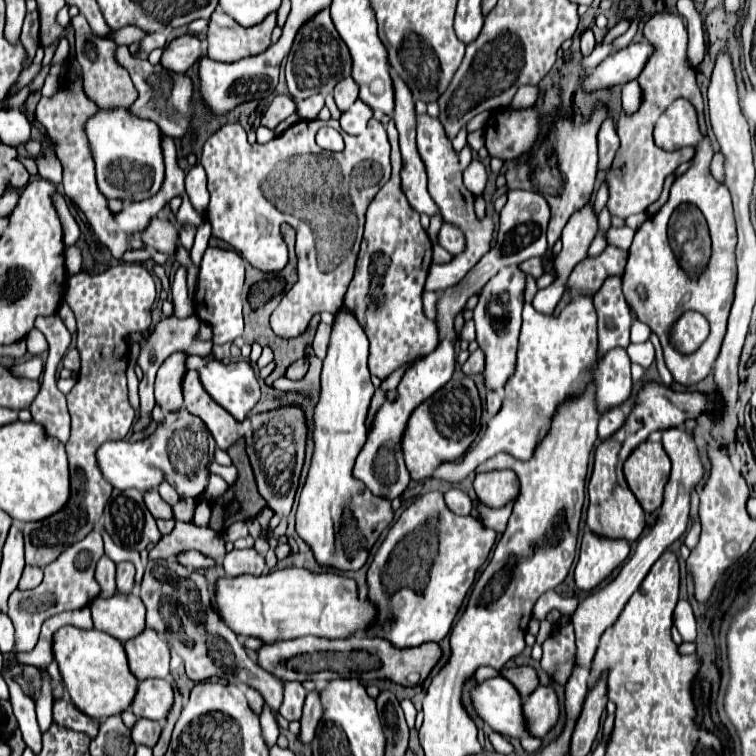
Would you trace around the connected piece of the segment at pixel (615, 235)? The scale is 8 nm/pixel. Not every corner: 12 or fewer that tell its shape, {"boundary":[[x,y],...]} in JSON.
{"boundary":[[611,227],[607,243],[629,249],[635,230],[629,227]]}

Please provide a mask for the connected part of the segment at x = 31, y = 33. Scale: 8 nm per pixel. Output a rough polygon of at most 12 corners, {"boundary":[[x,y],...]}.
{"boundary":[[27,13],[21,43],[27,49],[29,67],[39,47],[39,15]]}

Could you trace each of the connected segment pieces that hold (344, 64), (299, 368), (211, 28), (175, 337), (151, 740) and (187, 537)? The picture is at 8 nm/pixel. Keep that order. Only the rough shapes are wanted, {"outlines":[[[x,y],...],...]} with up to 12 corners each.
{"outlines":[[[329,9],[307,19],[287,55],[295,101],[329,95],[351,55]],[[308,359],[294,362],[285,377],[302,379],[309,369]],[[225,13],[207,25],[207,55],[233,63],[271,45],[269,13],[241,27]],[[163,319],[141,343],[141,413],[133,433],[151,423],[153,381],[175,351],[211,353],[199,339],[201,321]],[[137,719],[131,729],[135,745],[153,747],[159,739],[161,725]],[[177,523],[149,551],[169,559],[189,549],[225,557],[225,541],[195,523]]]}

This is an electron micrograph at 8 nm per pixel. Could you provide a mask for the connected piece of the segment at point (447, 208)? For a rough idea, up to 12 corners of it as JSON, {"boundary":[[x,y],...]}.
{"boundary":[[417,115],[429,193],[467,249],[431,265],[424,289],[457,285],[487,253],[493,221],[477,219],[459,157],[431,115]]}

